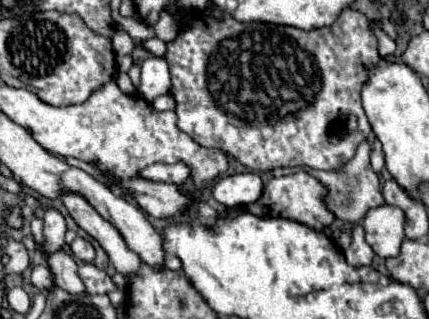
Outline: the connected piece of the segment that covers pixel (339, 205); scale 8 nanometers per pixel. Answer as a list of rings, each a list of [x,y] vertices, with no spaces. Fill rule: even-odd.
[[[362,141],[356,149],[356,155],[340,169],[336,171],[316,171],[316,169],[308,169],[308,173],[312,177],[316,177],[324,187],[326,187],[326,195],[324,195],[324,203],[328,207],[328,211],[346,223],[360,223],[366,213],[374,207],[384,205],[382,193],[380,193],[380,179],[378,175],[372,171],[370,167],[370,143]]]

